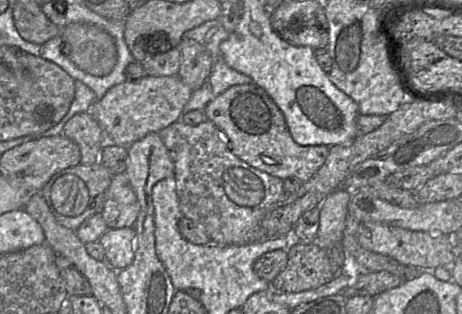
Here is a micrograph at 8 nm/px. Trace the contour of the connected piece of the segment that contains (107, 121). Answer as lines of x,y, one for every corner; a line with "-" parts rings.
146,74
141,79
126,80
110,88
102,98
93,103
90,113
103,128
106,141
129,148
147,134
159,132
178,122
192,93
178,75

